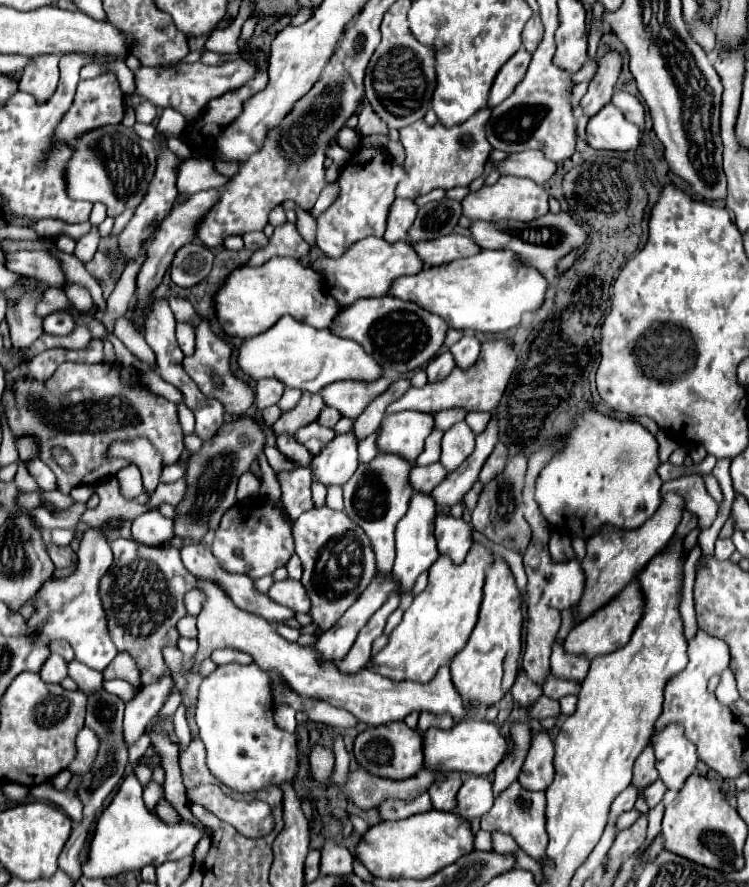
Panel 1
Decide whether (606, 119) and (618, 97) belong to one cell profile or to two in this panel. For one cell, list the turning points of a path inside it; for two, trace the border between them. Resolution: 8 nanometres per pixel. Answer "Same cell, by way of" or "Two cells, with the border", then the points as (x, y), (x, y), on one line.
Two cells, with the border (611, 103), (617, 106), (633, 124), (636, 124), (642, 133)

